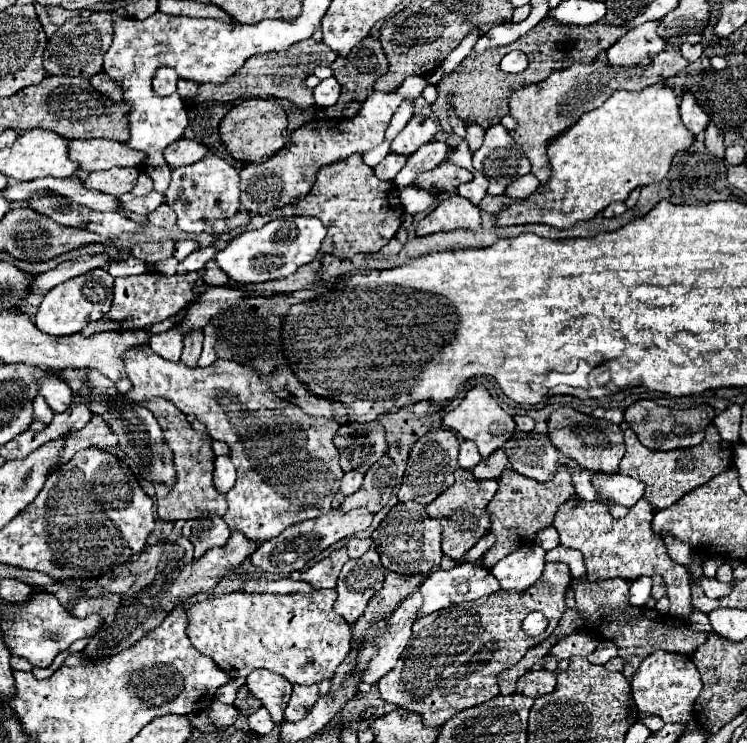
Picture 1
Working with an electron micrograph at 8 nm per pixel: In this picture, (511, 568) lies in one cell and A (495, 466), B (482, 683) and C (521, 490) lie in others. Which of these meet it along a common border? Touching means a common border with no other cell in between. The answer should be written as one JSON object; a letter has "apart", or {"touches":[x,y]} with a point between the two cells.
{"A":"apart","B":{"touches":[528,586]},"C":{"touches":[511,553]}}

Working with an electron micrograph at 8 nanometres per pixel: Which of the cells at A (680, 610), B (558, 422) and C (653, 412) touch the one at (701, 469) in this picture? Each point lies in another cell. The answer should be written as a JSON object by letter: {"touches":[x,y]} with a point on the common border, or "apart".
{"A":{"touches":[649,503]},"B":{"touches":[624,451]},"C":{"touches":[668,450]}}

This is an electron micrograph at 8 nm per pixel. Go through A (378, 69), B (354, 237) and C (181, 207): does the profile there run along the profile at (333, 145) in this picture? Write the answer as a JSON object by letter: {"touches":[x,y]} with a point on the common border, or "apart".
{"A":{"touches":[367,97]},"B":{"touches":[315,179]},"C":{"touches":[239,189]}}

